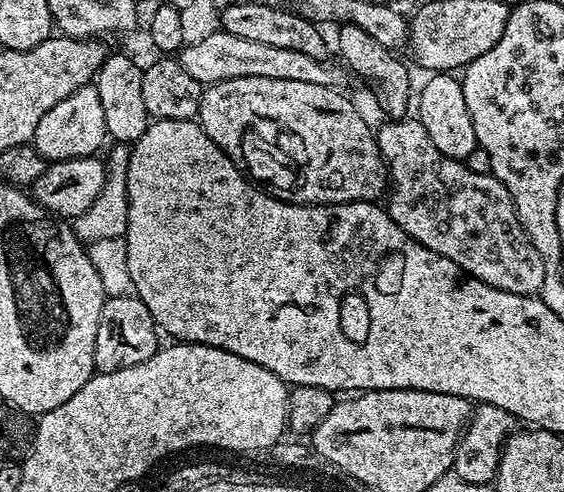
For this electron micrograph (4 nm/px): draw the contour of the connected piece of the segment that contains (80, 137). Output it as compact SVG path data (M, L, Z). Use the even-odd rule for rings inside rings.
M89 84L78 88L66 100L60 100L38 120L38 128L34 128L31 145L48 162L61 162L71 158L90 158L97 153L103 142L106 142L106 116L102 116L102 100L98 100L95 85Z

